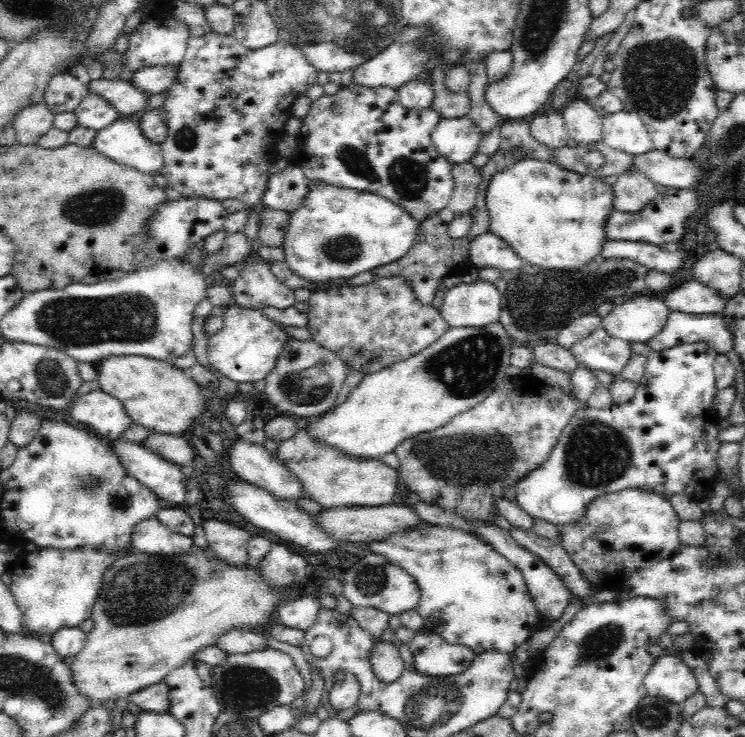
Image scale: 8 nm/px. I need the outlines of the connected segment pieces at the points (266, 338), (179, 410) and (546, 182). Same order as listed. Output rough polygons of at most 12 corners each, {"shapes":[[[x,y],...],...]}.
{"shapes":[[[226,308],[207,358],[234,382],[274,369],[286,332],[260,309]],[[126,354],[95,363],[99,389],[151,432],[204,414],[195,380]],[[516,160],[489,231],[526,265],[576,270],[604,245],[612,185]]]}

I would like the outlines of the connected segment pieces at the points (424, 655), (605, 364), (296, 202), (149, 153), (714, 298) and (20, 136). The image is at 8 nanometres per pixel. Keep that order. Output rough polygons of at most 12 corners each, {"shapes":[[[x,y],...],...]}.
{"shapes":[[[427,631],[409,649],[417,672],[463,673],[477,656]],[[602,325],[570,351],[580,366],[621,374],[630,343]],[[291,162],[268,178],[260,203],[292,213],[306,196],[304,171]],[[116,119],[90,146],[144,174],[162,166],[138,121]],[[696,279],[664,296],[668,312],[715,315],[726,299]],[[45,102],[11,123],[17,142],[34,145],[53,127]]]}

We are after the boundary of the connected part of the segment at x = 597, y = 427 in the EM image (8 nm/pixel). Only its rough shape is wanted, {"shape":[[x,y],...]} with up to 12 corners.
{"shape":[[650,352],[628,402],[578,407],[516,504],[596,497],[709,498],[717,352]]}

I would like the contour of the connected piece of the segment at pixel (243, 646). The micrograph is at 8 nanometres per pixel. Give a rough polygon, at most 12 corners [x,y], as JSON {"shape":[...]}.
{"shape":[[232,629],[215,645],[231,655],[270,649],[266,632]]}

